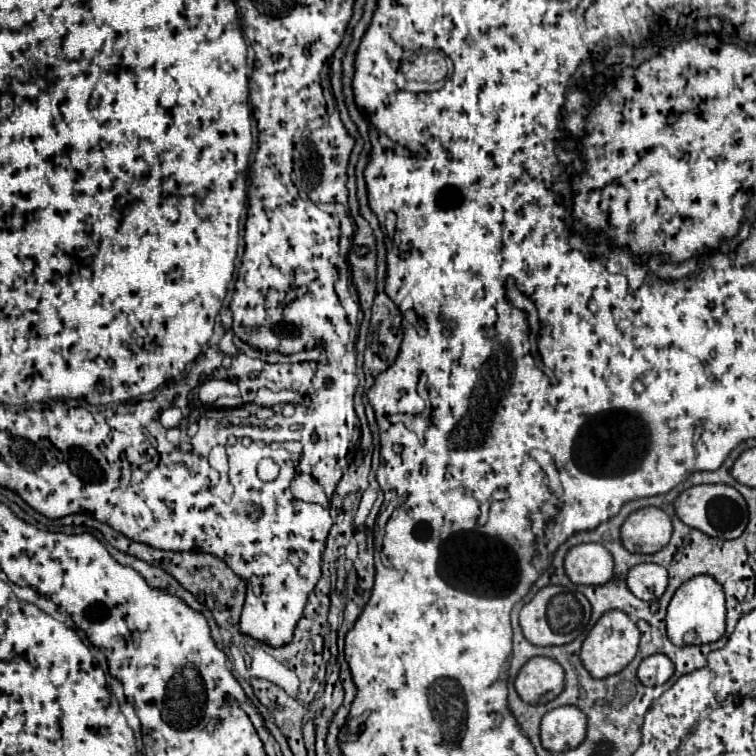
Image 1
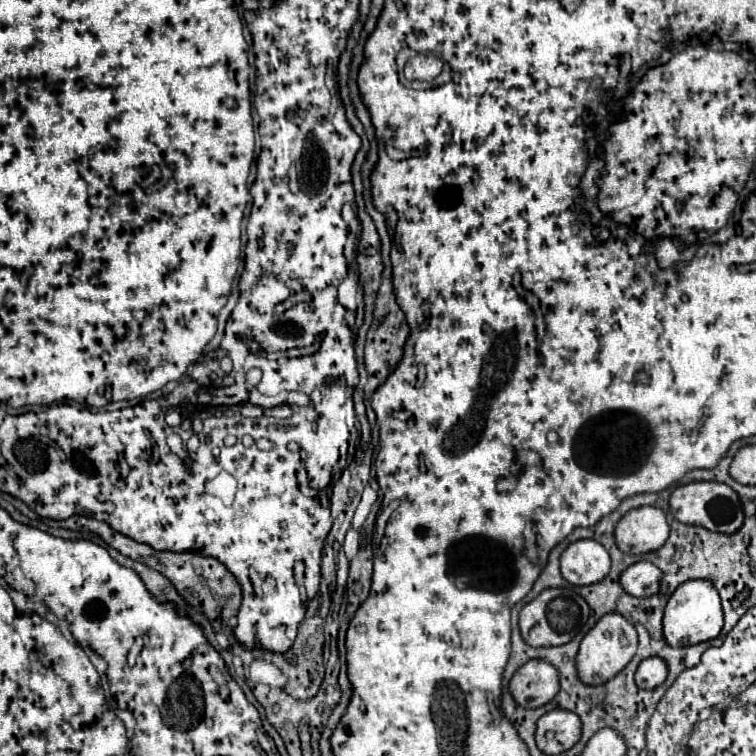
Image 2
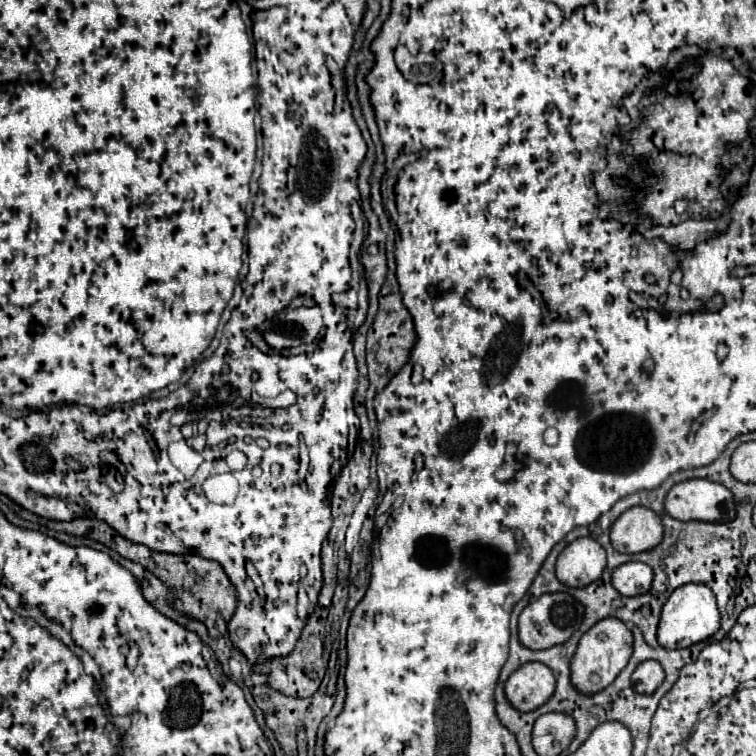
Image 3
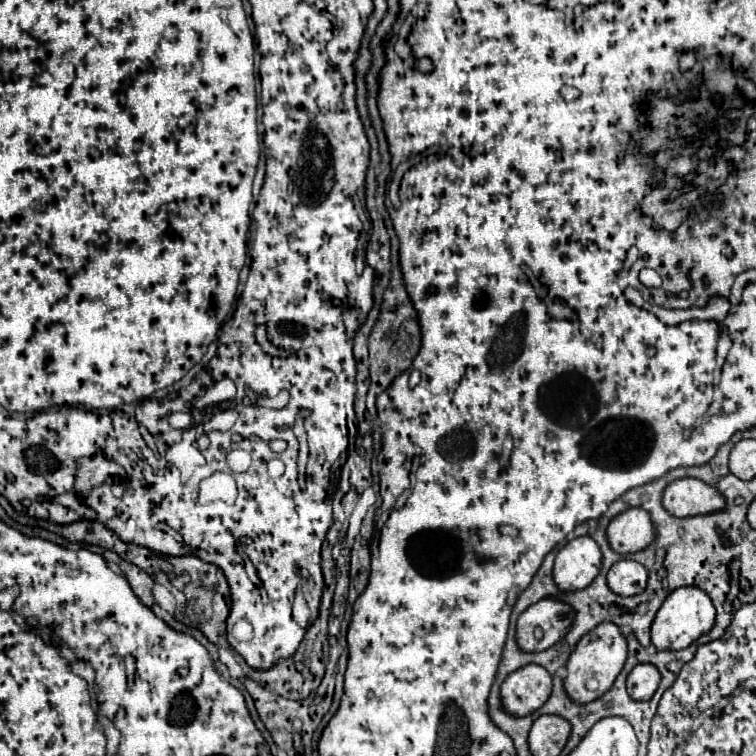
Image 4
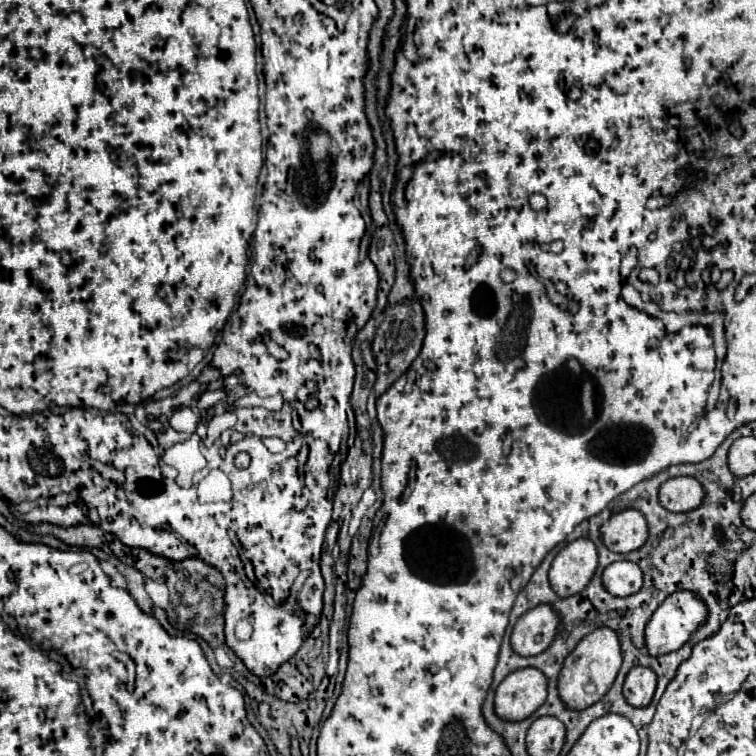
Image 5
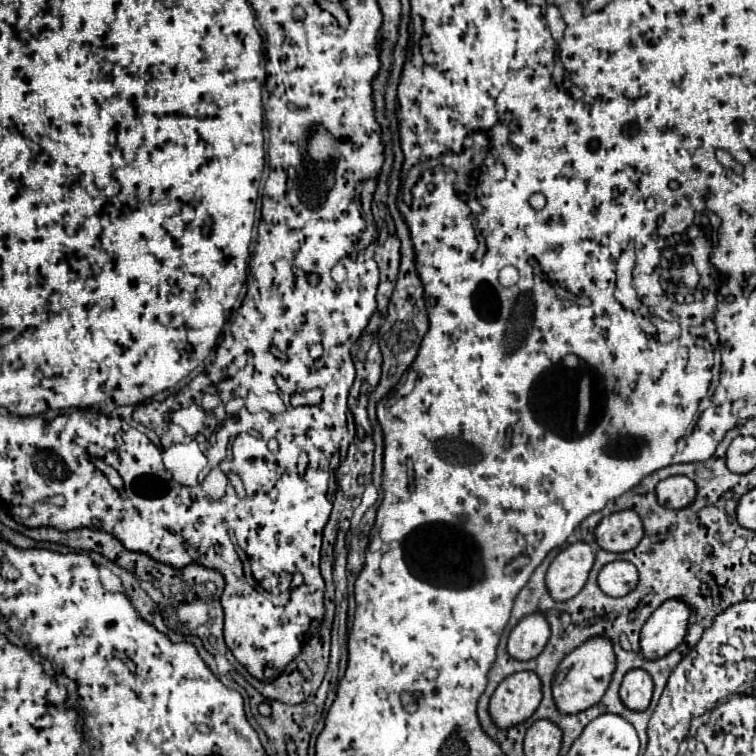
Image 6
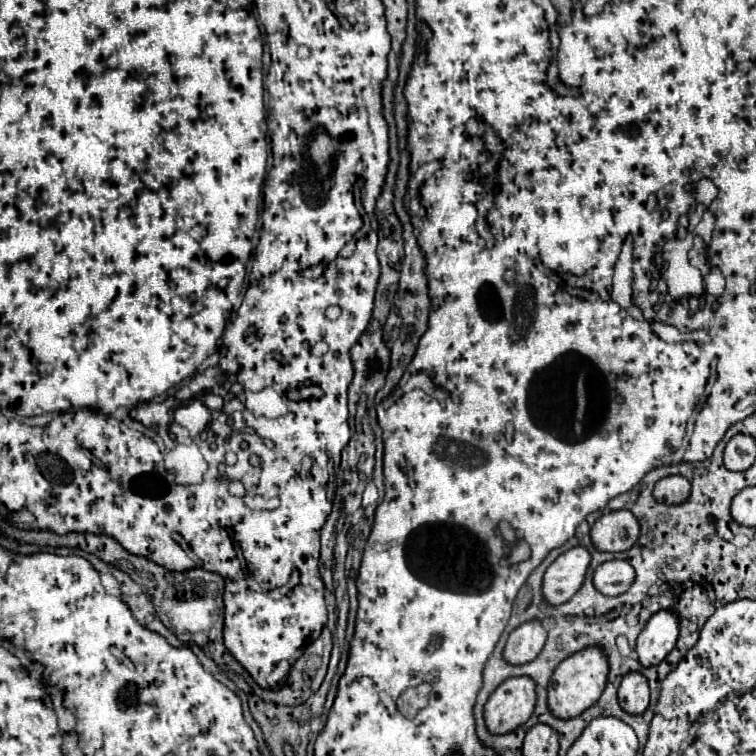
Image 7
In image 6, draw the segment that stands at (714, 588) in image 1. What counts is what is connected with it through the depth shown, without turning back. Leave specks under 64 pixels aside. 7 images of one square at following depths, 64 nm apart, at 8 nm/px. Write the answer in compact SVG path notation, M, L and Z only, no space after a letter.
M668 600L652 612L640 632L640 652L646 660L656 660L672 652L684 640L692 610L680 600Z

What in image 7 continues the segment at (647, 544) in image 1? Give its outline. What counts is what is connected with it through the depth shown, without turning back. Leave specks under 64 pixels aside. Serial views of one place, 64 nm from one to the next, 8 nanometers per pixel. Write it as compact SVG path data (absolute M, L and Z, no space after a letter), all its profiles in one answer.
M612 510L602 514L590 530L592 544L600 552L630 550L638 540L638 534L640 526L630 510Z

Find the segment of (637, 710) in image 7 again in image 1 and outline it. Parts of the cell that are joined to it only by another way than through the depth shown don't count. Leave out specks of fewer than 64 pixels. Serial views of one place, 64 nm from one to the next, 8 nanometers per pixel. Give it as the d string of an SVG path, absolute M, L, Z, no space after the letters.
M654 654L642 660L638 666L638 680L644 686L658 686L664 684L672 676L672 660L664 654Z

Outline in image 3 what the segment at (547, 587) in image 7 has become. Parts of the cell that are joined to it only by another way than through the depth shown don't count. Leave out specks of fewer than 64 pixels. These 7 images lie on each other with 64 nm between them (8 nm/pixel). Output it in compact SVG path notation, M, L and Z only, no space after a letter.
M576 538L556 560L556 578L570 588L584 588L606 568L606 552L592 538Z

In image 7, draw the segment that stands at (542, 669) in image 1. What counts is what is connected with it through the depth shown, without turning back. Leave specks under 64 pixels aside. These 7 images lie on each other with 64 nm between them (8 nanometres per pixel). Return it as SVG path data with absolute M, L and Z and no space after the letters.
M526 676L508 678L488 698L484 720L490 734L508 734L522 726L534 712L536 686Z

